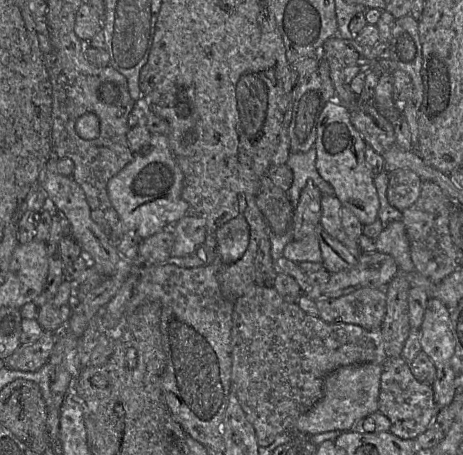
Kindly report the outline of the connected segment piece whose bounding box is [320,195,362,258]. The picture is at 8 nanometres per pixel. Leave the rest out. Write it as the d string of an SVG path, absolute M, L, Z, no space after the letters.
M322 196L320 225L334 239L342 243L348 251L358 258L362 252L358 243L350 239L341 223L341 202L333 196Z

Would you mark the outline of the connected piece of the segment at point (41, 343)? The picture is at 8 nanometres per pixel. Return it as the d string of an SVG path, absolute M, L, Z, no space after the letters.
M44 331L41 338L31 344L22 344L5 360L5 366L13 370L35 372L49 361L56 343L55 333Z

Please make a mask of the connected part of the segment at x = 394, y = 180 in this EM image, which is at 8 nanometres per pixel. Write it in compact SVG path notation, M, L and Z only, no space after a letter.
M406 168L389 172L387 187L389 204L400 212L412 206L420 196L422 181L415 172Z

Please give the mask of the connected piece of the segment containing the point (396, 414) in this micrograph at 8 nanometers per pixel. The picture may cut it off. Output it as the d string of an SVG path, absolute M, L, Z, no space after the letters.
M402 356L388 357L382 366L378 411L390 419L391 433L402 439L417 439L434 423L440 410L433 386L420 382Z

